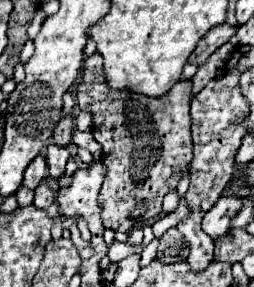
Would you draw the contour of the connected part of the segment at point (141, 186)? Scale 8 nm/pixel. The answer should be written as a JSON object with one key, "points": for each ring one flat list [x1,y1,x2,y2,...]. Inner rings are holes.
{"points":[[93,54,83,62,83,76,75,88,75,98,79,110,87,110,93,116,93,136,103,148,101,162,107,168,105,182,99,192,99,204,103,208,101,220,105,228,115,232,129,232,141,220,153,220,163,214,163,196,177,188,179,180,187,174,189,162,193,158,193,144,191,144,191,118,189,118,189,104,191,104,191,80,177,82,165,98,153,100,149,96,137,96,133,92,113,92,107,88,101,68,101,56],[143,202,147,210,135,216,135,206]]}

